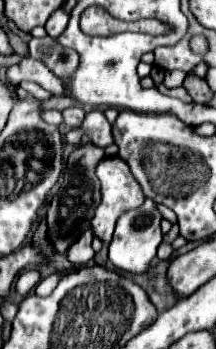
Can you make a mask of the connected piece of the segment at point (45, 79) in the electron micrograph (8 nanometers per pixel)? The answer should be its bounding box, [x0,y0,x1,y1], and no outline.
[18,57,66,95]

